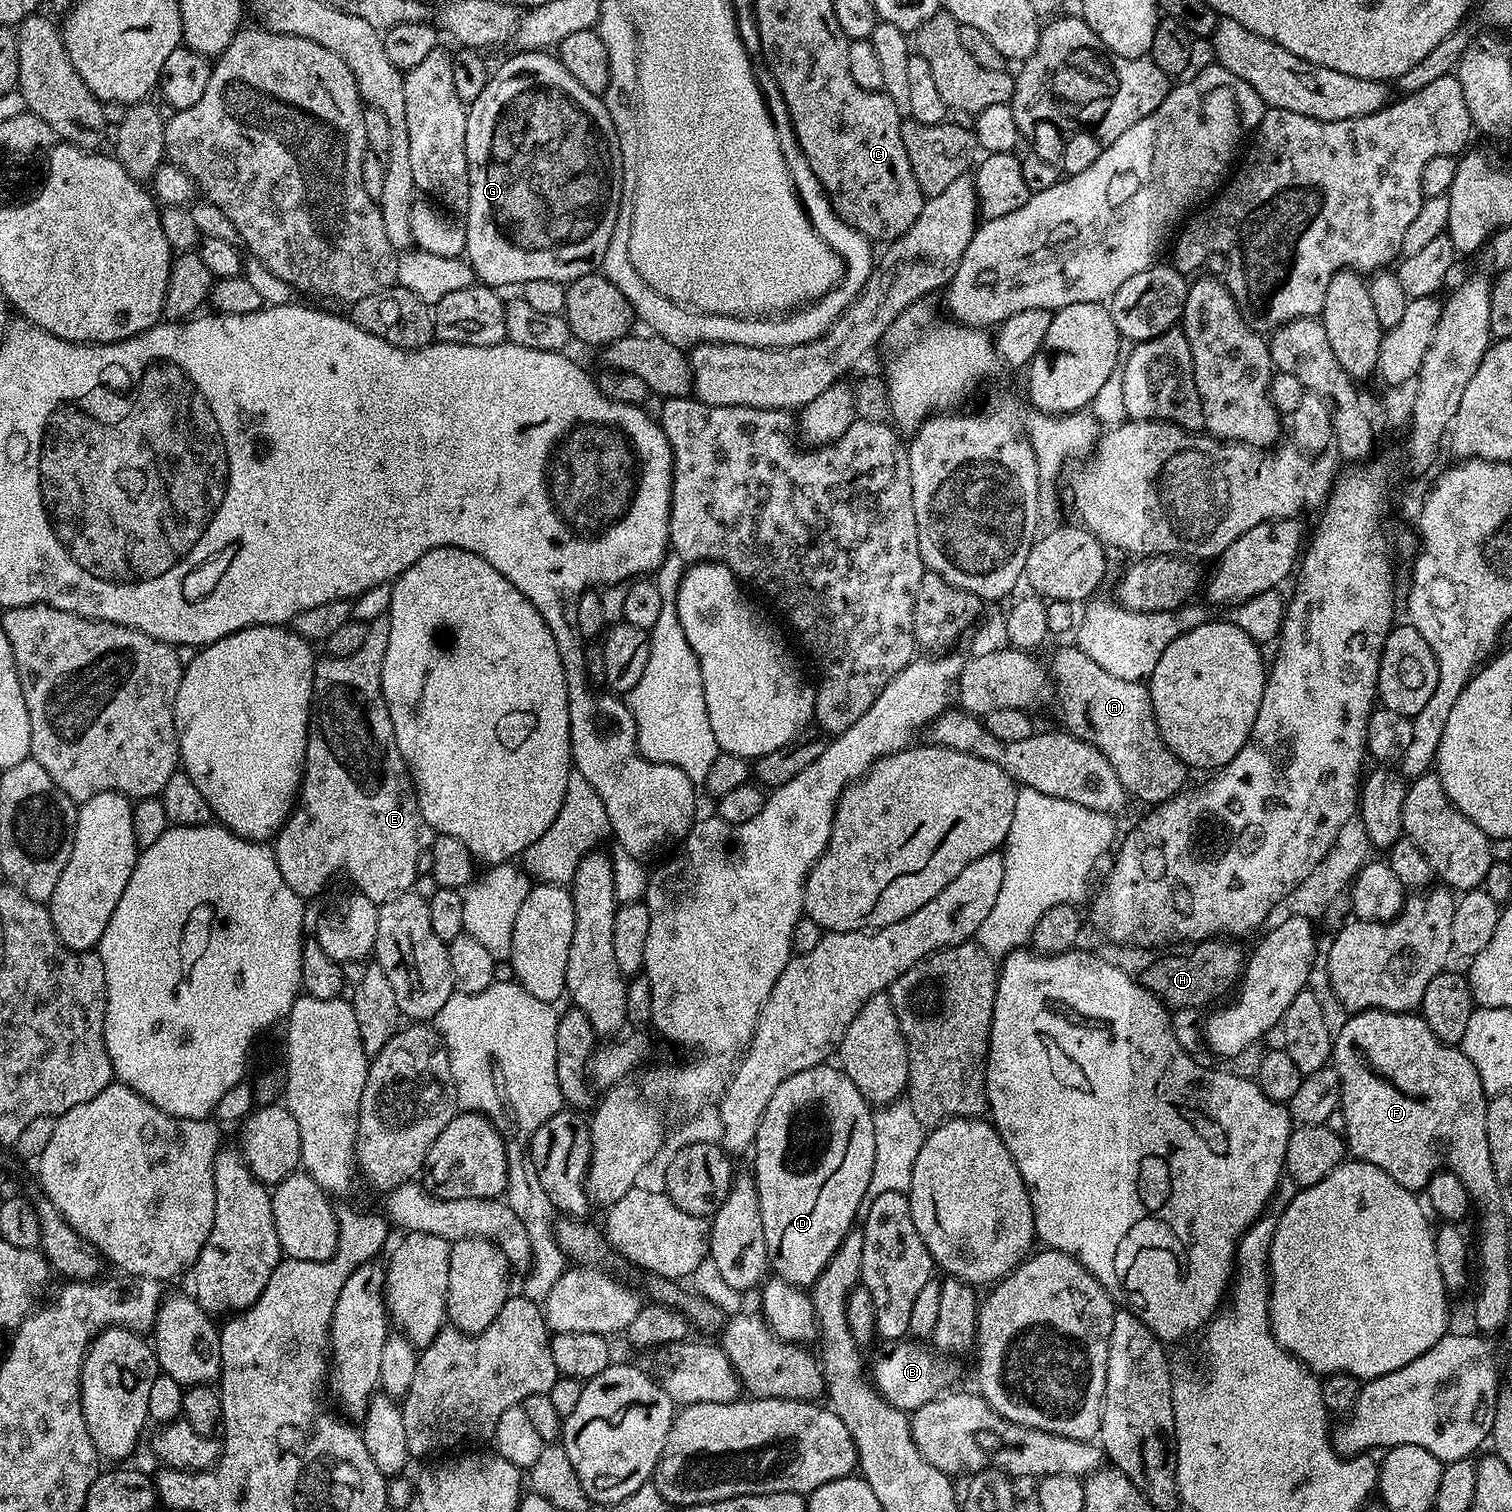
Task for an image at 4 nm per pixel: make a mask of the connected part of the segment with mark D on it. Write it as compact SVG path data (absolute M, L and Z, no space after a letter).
M823 1063L784 1079L762 1114L754 1145L754 1179L760 1195L768 1263L779 1279L801 1290L811 1286L818 1274L826 1270L826 1262L830 1262L842 1238L853 1229L852 1223L857 1223L874 1169L873 1109L845 1072L836 1066L828 1067Z

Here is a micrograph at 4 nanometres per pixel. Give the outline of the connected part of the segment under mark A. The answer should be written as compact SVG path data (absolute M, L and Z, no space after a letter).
M1079 646L1071 647L1058 649L1052 656L1052 664L1050 663L1050 675L1054 681L1058 704L1060 700L1060 720L1064 723L1061 724L1063 731L1090 742L1090 746L1094 746L1101 752L1106 762L1114 766L1114 774L1118 774L1122 786L1133 801L1141 800L1144 806L1155 806L1184 791L1189 783L1190 769L1170 751L1160 736L1154 718L1149 685L1138 680L1114 678L1114 674L1102 670L1102 666L1098 666L1098 662L1094 662L1094 658L1087 656Z

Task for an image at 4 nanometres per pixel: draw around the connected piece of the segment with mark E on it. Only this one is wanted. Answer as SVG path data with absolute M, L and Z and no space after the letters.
M387 616L374 618L366 627L366 642L362 642L355 654L350 658L334 658L328 656L324 660L317 659L312 669L312 707L308 713L308 741L306 742L306 754L304 755L304 778L298 793L298 803L293 807L288 821L283 824L280 831L274 837L276 849L276 861L278 870L282 870L282 878L286 878L286 886L294 890L302 898L316 896L328 884L331 876L341 872L349 876L356 883L355 891L365 896L370 902L385 904L393 896L409 891L416 880L416 871L420 868L420 859L425 859L426 853L431 849L434 839L434 830L422 818L422 810L416 801L416 789L412 783L411 775L402 758L402 754L396 745L394 738L394 726L390 722L390 710L384 701L382 694L382 658L386 658L386 642L390 642L390 622Z

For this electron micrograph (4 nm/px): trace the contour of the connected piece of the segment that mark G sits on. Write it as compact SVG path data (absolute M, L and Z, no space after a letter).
M520 50L515 53L500 69L493 71L488 78L488 85L482 90L482 94L478 94L478 98L471 101L470 107L467 109L468 121L466 122L466 162L468 163L468 173L470 174L470 206L466 213L466 259L472 266L475 279L479 283L489 286L501 286L500 284L516 284L523 286L526 282L530 282L534 278L550 278L561 282L571 282L582 278L583 276L593 275L603 265L606 258L606 246L610 246L610 234L614 234L614 222L618 222L618 210L622 203L620 197L620 175L626 168L625 161L620 158L620 147L616 141L616 131L614 130L614 122L610 122L610 114L606 110L603 99L597 93L586 90L586 86L582 86L575 80L566 70L566 66L560 64L559 59L555 55L549 54L544 50Z

